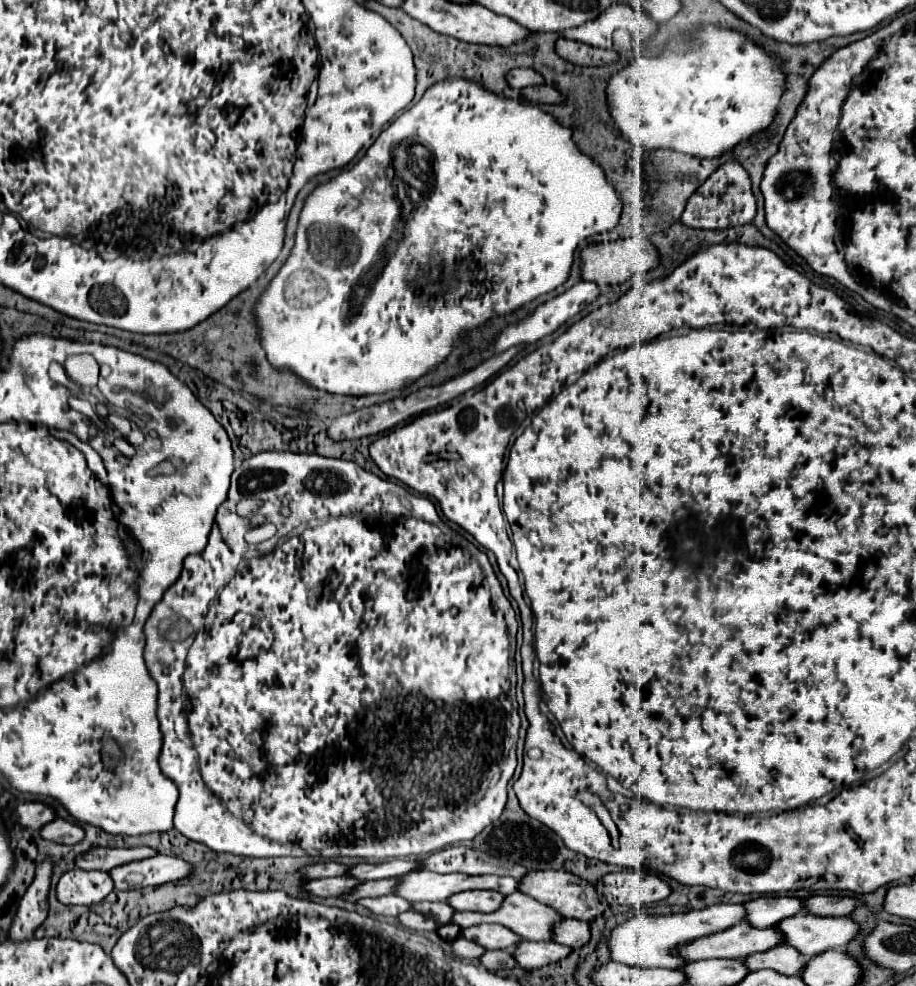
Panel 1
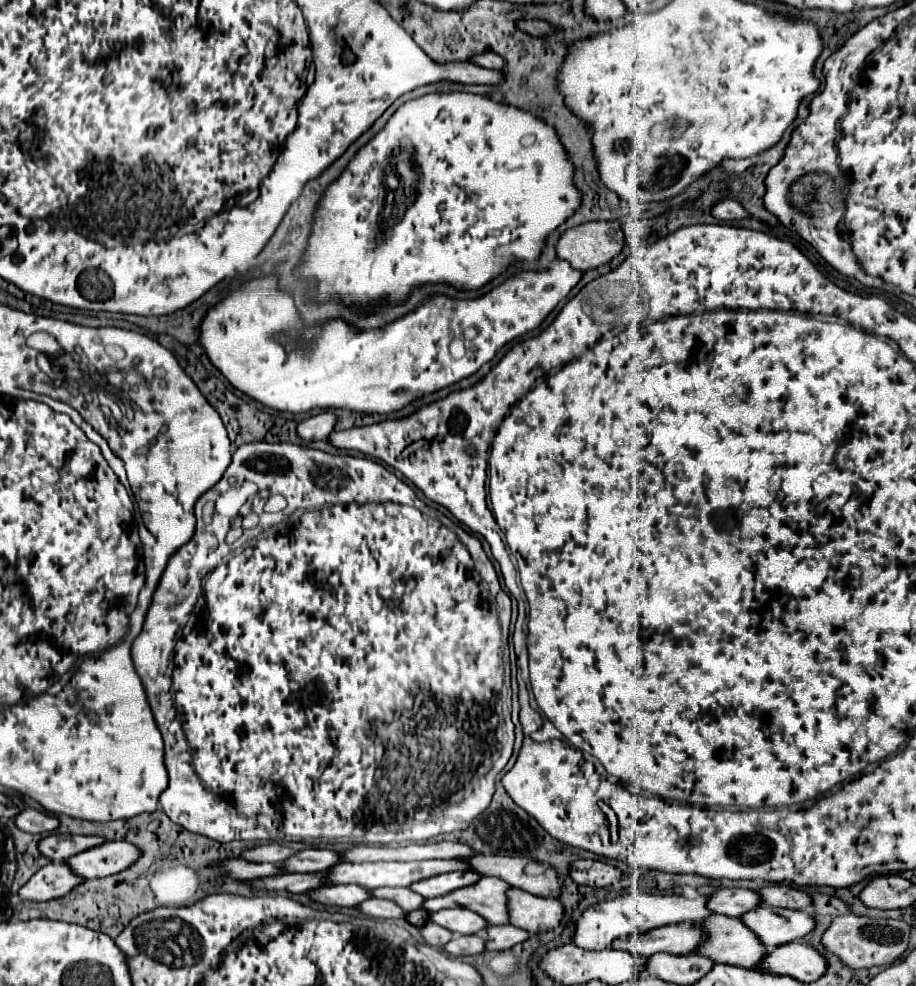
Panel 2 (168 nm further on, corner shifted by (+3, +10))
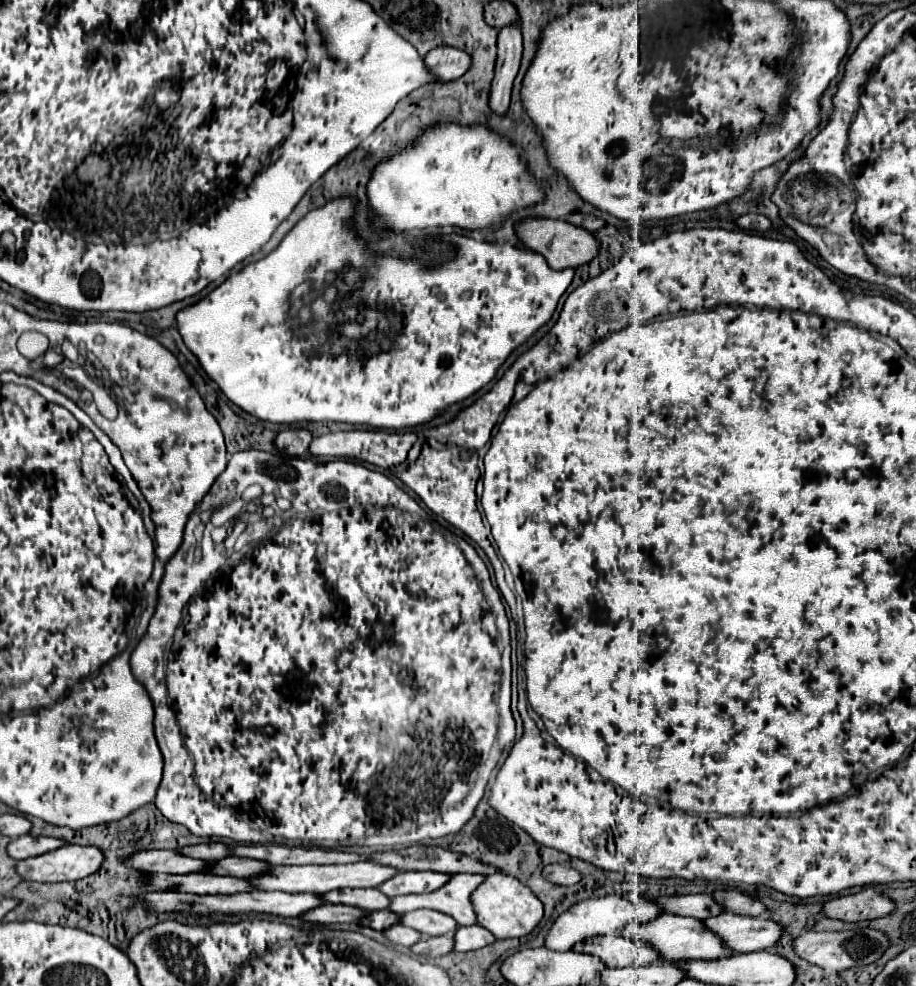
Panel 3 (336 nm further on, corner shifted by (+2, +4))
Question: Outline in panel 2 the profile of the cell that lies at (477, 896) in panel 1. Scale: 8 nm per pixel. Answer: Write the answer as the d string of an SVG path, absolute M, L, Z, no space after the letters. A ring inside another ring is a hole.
M452 871L452 873L440 873L434 877L426 877L422 881L412 883L408 889L420 893L422 897L440 897L444 893L450 893L452 889L460 889L464 885L472 885L480 877L474 871Z

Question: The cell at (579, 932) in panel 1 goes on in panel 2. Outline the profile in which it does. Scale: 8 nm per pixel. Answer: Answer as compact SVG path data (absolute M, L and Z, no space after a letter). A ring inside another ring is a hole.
M508 887L506 899L510 925L528 933L550 931L562 919L562 903L554 897L540 897L518 887Z

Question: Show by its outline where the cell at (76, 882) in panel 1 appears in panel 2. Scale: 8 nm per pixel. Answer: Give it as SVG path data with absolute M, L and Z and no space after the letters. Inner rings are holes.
M48 863L20 887L18 897L22 901L48 901L70 893L82 881L84 879L76 877L64 863Z

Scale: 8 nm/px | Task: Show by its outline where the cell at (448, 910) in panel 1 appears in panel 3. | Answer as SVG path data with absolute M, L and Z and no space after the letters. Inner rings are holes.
M341 889L325 893L323 899L327 903L343 903L343 905L359 905L367 911L383 911L389 909L389 897L381 895L377 889Z

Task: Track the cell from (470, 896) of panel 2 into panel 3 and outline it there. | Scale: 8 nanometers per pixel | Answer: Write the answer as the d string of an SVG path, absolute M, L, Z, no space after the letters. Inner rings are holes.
M457 873L451 875L451 881L445 887L433 893L393 897L389 909L395 913L409 913L415 909L435 909L451 915L459 925L475 925L477 913L473 911L473 901L469 899L469 895L473 895L473 891L481 885L481 879L485 877Z

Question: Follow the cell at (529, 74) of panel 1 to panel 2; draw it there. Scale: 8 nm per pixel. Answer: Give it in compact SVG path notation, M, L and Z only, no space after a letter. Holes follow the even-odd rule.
M486 51L482 55L474 55L468 61L474 65L480 65L480 67L486 67L486 69L500 69L500 65L504 65L504 59L492 51Z

